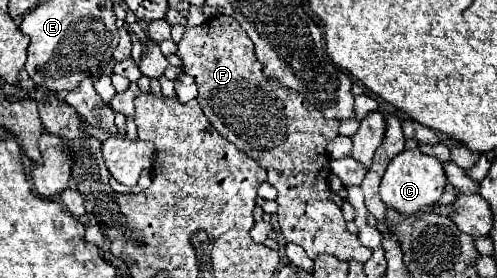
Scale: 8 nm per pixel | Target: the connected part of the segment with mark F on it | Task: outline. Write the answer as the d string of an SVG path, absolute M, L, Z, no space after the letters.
M215 16L205 20L197 28L187 28L181 42L177 44L177 56L183 60L185 72L195 80L199 88L197 102L203 108L205 116L213 124L213 128L225 136L229 142L237 144L243 152L255 158L261 166L267 168L267 182L277 190L277 204L279 204L279 228L287 242L303 246L309 258L319 254L333 254L339 260L357 260L365 262L371 256L371 248L365 248L357 236L353 236L343 220L343 212L331 202L331 190L327 188L327 174L329 174L329 156L325 146L337 136L337 128L341 122L325 120L321 112L317 112L305 96L295 90L283 88L277 82L269 82L263 74L261 62L255 58L253 42L247 32L233 20L231 16Z

